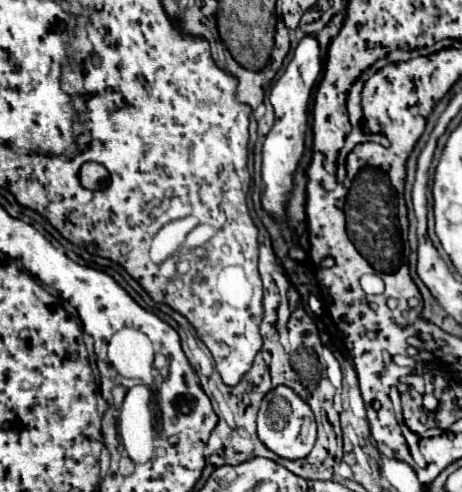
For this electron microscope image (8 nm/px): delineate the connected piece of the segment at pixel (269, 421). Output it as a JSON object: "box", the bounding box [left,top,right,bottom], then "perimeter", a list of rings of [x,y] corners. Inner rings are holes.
{"box":[257,386,317,460],"perimeter":[[[275,386],[273,390],[269,390],[265,394],[265,398],[261,402],[259,416],[257,416],[257,434],[259,434],[261,442],[269,450],[273,450],[277,456],[283,456],[289,460],[303,458],[311,452],[315,438],[317,438],[313,410],[289,386]]]}

